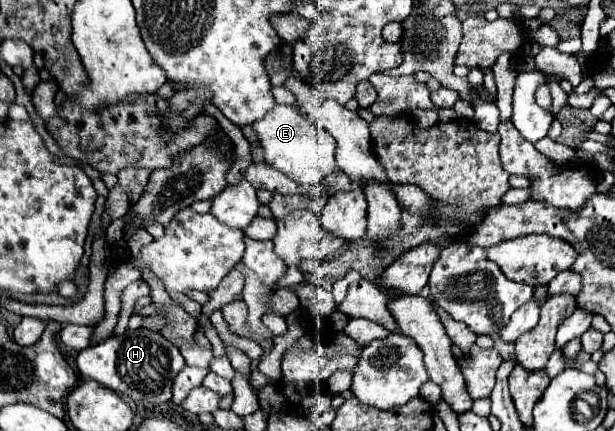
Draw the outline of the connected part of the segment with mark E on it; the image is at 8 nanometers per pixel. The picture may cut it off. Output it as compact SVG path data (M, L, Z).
M275 105L263 119L253 123L253 129L263 147L263 161L301 185L319 185L337 167L333 157L335 139L325 129L319 129L315 121L303 117L297 105Z

